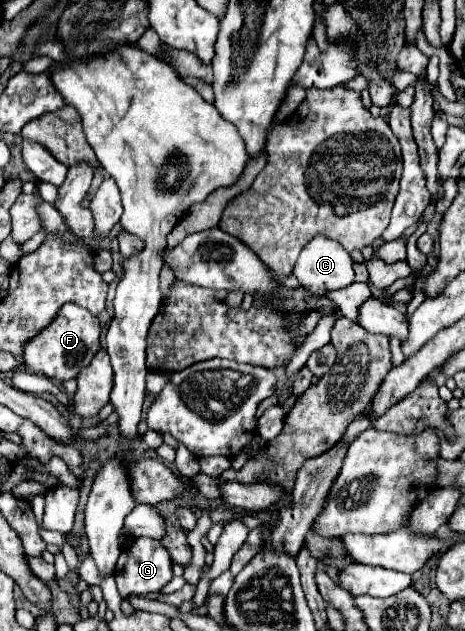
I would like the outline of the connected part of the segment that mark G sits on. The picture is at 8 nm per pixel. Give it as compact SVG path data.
M139 537L131 543L129 549L123 549L117 569L115 569L115 581L119 581L119 595L147 595L147 593L159 593L169 581L173 579L173 559L167 553L167 549L149 537Z

